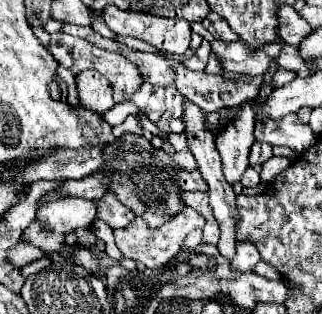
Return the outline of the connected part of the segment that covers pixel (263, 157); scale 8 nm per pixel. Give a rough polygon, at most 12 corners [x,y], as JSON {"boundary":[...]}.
{"boundary":[[268,143],[252,145],[248,161],[250,167],[266,163],[272,157]]}

